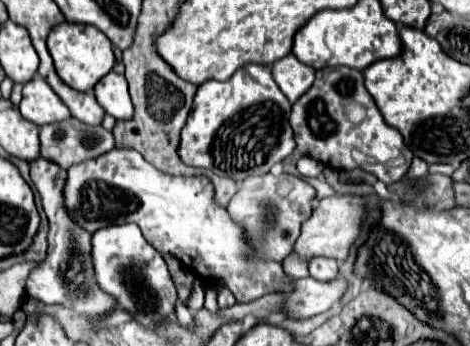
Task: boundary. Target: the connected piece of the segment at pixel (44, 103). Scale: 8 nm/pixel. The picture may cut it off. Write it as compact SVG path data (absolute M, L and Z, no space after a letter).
M33 75L33 79L25 83L19 109L21 115L35 125L63 121L71 115L63 101L53 93L53 89L49 89L49 85L45 85L45 79L39 75Z

